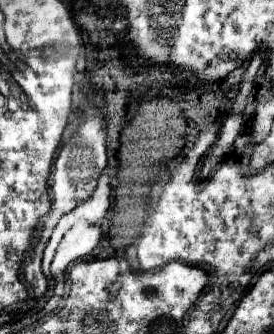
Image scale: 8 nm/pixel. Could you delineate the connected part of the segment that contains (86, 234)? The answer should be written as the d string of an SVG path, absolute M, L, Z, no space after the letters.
M77 221L73 225L73 229L69 231L69 235L65 235L57 247L55 259L51 263L51 273L53 279L57 281L59 277L65 277L65 269L71 261L83 259L85 255L89 255L97 243L101 239L101 225L95 223L87 223L87 221Z

